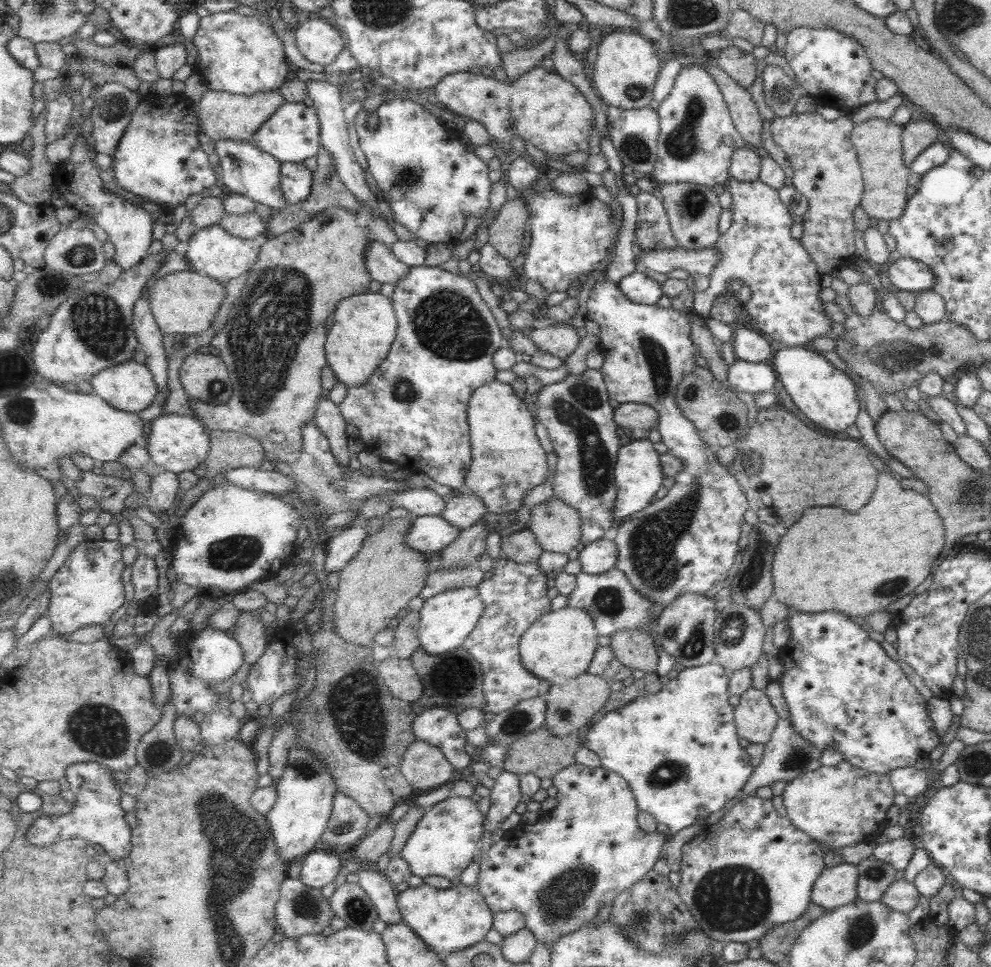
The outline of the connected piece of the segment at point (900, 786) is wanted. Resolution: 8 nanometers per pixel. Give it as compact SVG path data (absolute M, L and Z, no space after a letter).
M915 767L895 768L888 772L889 783L895 794L904 794L910 800L917 795L923 795L928 790L931 772L927 769Z

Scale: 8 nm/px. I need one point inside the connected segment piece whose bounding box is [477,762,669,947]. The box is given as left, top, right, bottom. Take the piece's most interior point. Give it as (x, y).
(558, 873)

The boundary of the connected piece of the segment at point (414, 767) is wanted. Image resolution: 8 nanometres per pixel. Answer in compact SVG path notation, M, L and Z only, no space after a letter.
M416 740L408 748L401 762L401 772L413 788L422 790L435 789L459 775L459 770L445 756L443 749L422 740Z

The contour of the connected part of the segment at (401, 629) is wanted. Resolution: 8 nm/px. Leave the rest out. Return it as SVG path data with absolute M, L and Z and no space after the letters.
M410 611L399 621L395 633L395 644L392 648L395 656L402 659L410 659L416 650L421 647L420 624L420 611Z

